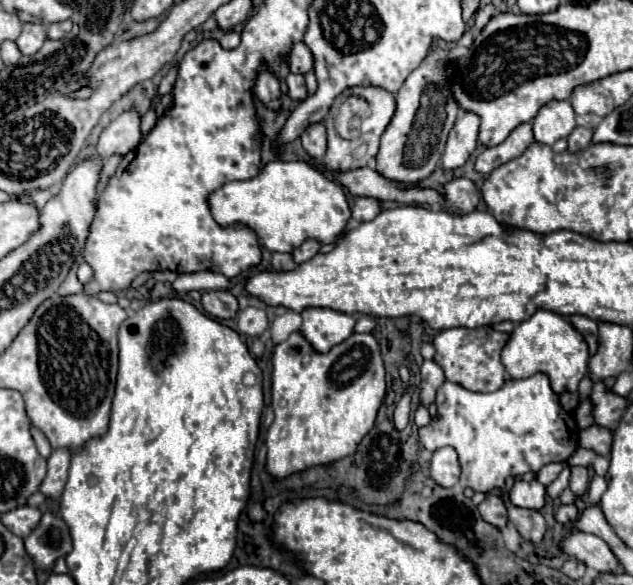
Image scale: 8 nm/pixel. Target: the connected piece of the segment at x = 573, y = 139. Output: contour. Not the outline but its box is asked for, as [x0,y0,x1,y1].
[568,127,592,151]

